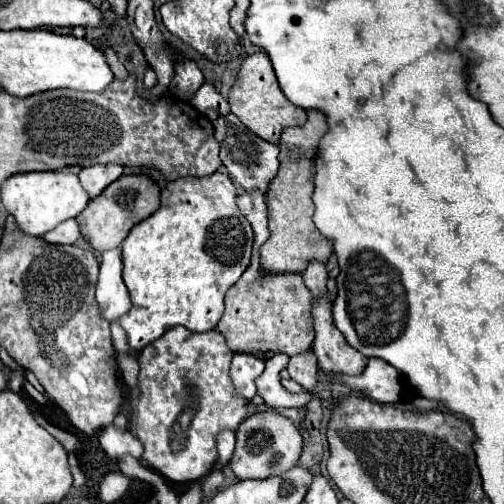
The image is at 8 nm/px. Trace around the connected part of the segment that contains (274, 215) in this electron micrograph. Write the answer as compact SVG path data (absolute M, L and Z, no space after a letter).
M308 111L308 121L302 127L286 127L280 137L280 169L270 183L266 205L268 205L268 225L270 239L260 249L260 263L266 273L302 273L312 259L322 263L334 251L330 239L322 239L314 227L314 159L318 153L318 143L328 131L326 115L322 111Z

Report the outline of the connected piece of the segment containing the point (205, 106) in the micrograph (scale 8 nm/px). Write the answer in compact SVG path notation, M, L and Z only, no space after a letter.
M204 83L204 87L200 87L198 93L190 99L190 105L194 109L198 109L200 113L206 113L208 109L214 109L220 115L224 115L226 111L230 111L228 101L220 93L216 93L216 89L214 89L212 83Z

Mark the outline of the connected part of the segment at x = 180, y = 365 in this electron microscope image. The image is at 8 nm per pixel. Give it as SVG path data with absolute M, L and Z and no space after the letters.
M172 327L140 351L136 435L144 445L140 461L146 467L178 483L200 481L214 469L218 433L224 429L236 431L252 405L252 401L234 393L230 379L232 357L234 353L226 347L220 331L192 333L186 327Z

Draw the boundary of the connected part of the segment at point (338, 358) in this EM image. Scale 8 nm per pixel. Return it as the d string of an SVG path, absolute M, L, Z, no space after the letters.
M328 281L326 295L312 297L312 323L316 339L312 349L318 357L318 367L326 373L358 375L366 365L366 357L346 345L344 335L336 329L332 317L332 303L336 299L336 281Z

